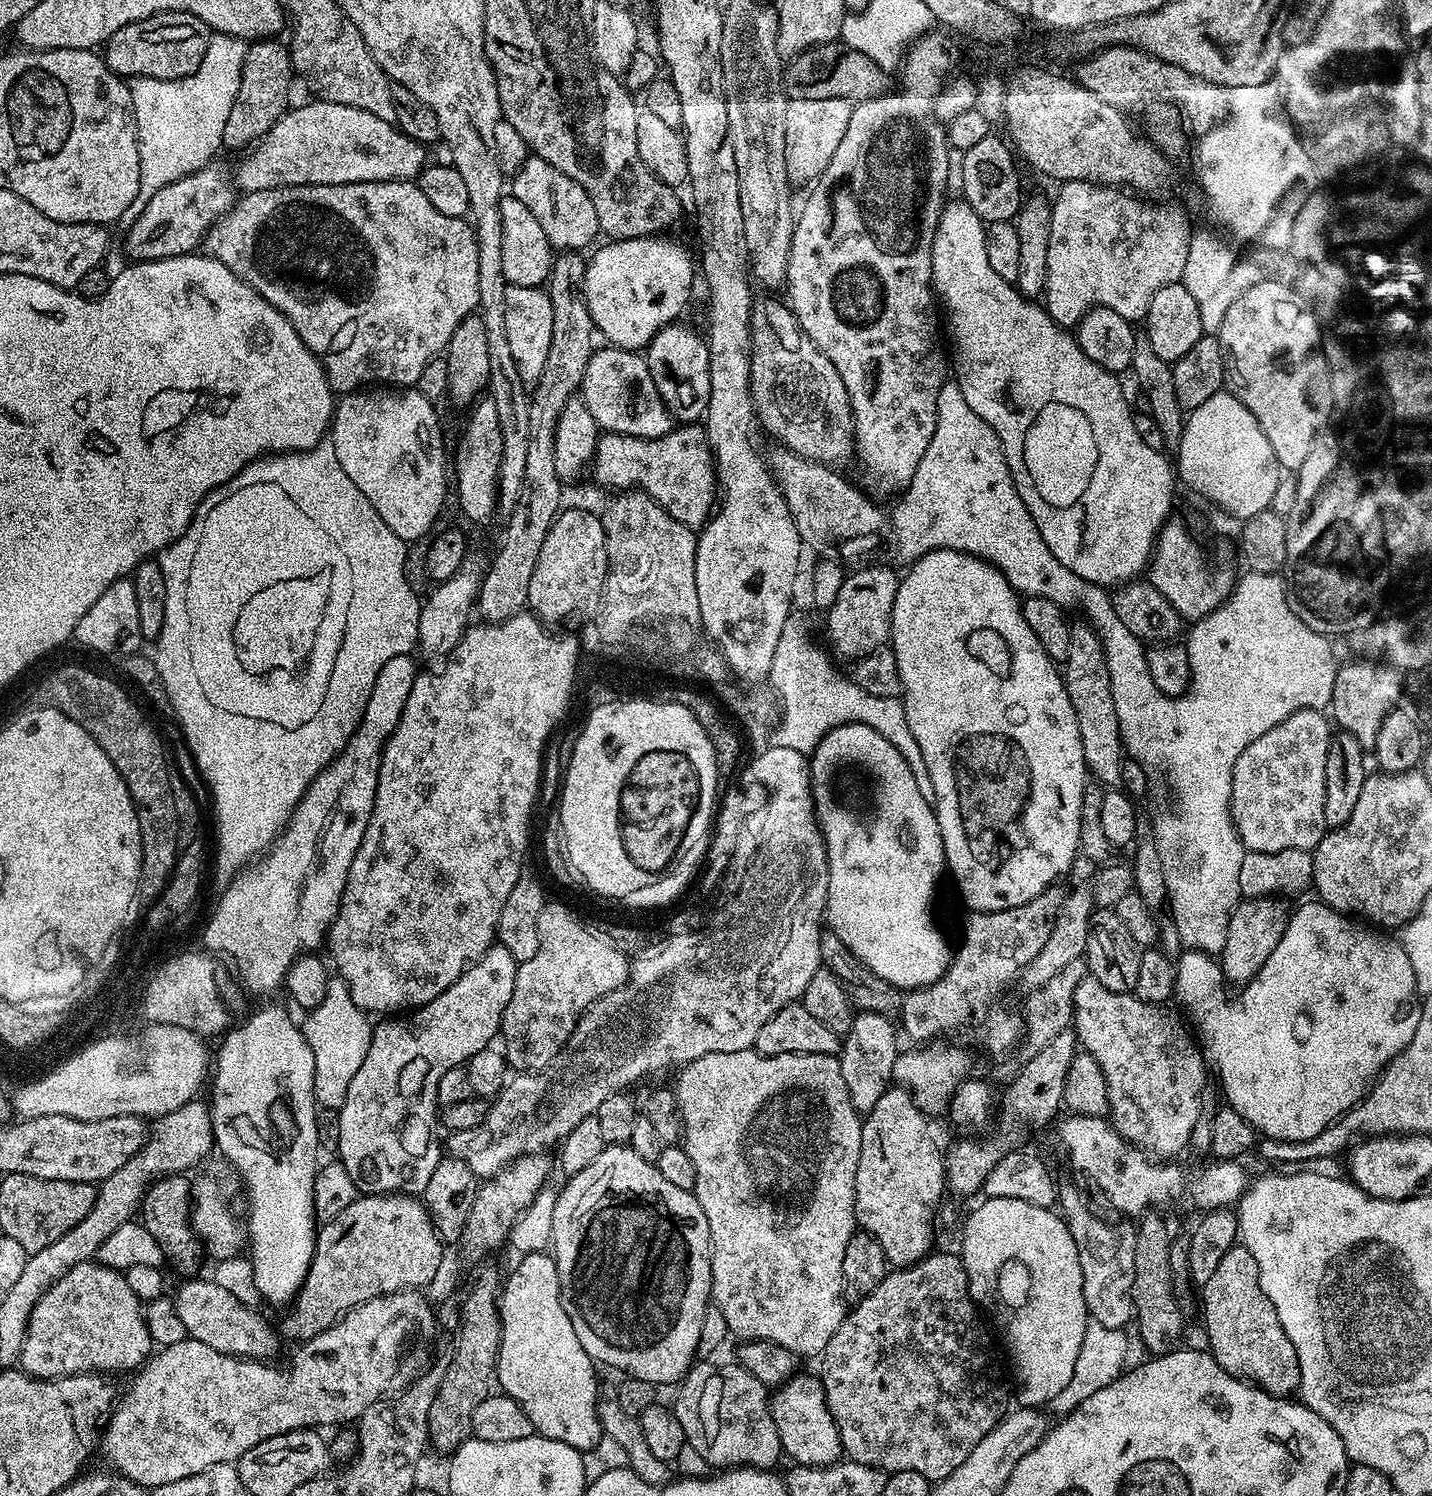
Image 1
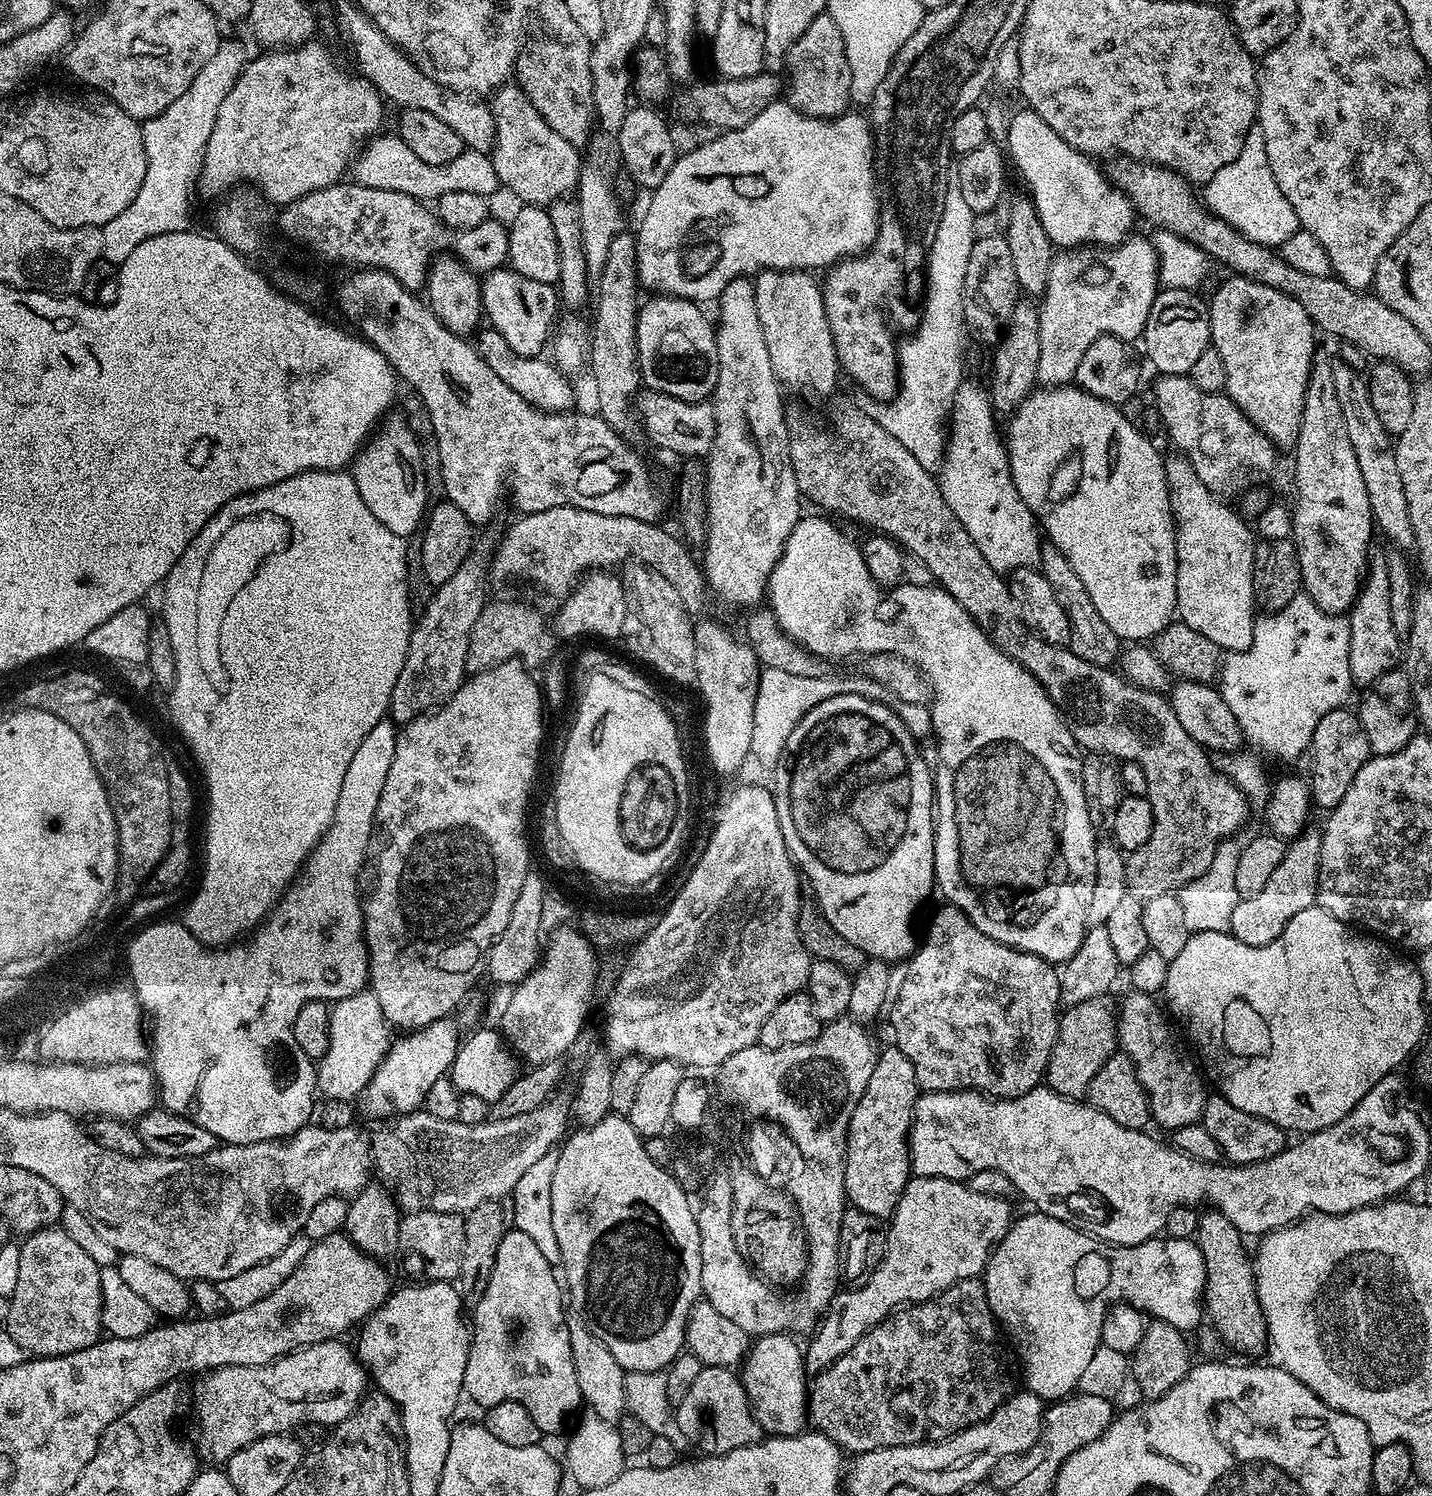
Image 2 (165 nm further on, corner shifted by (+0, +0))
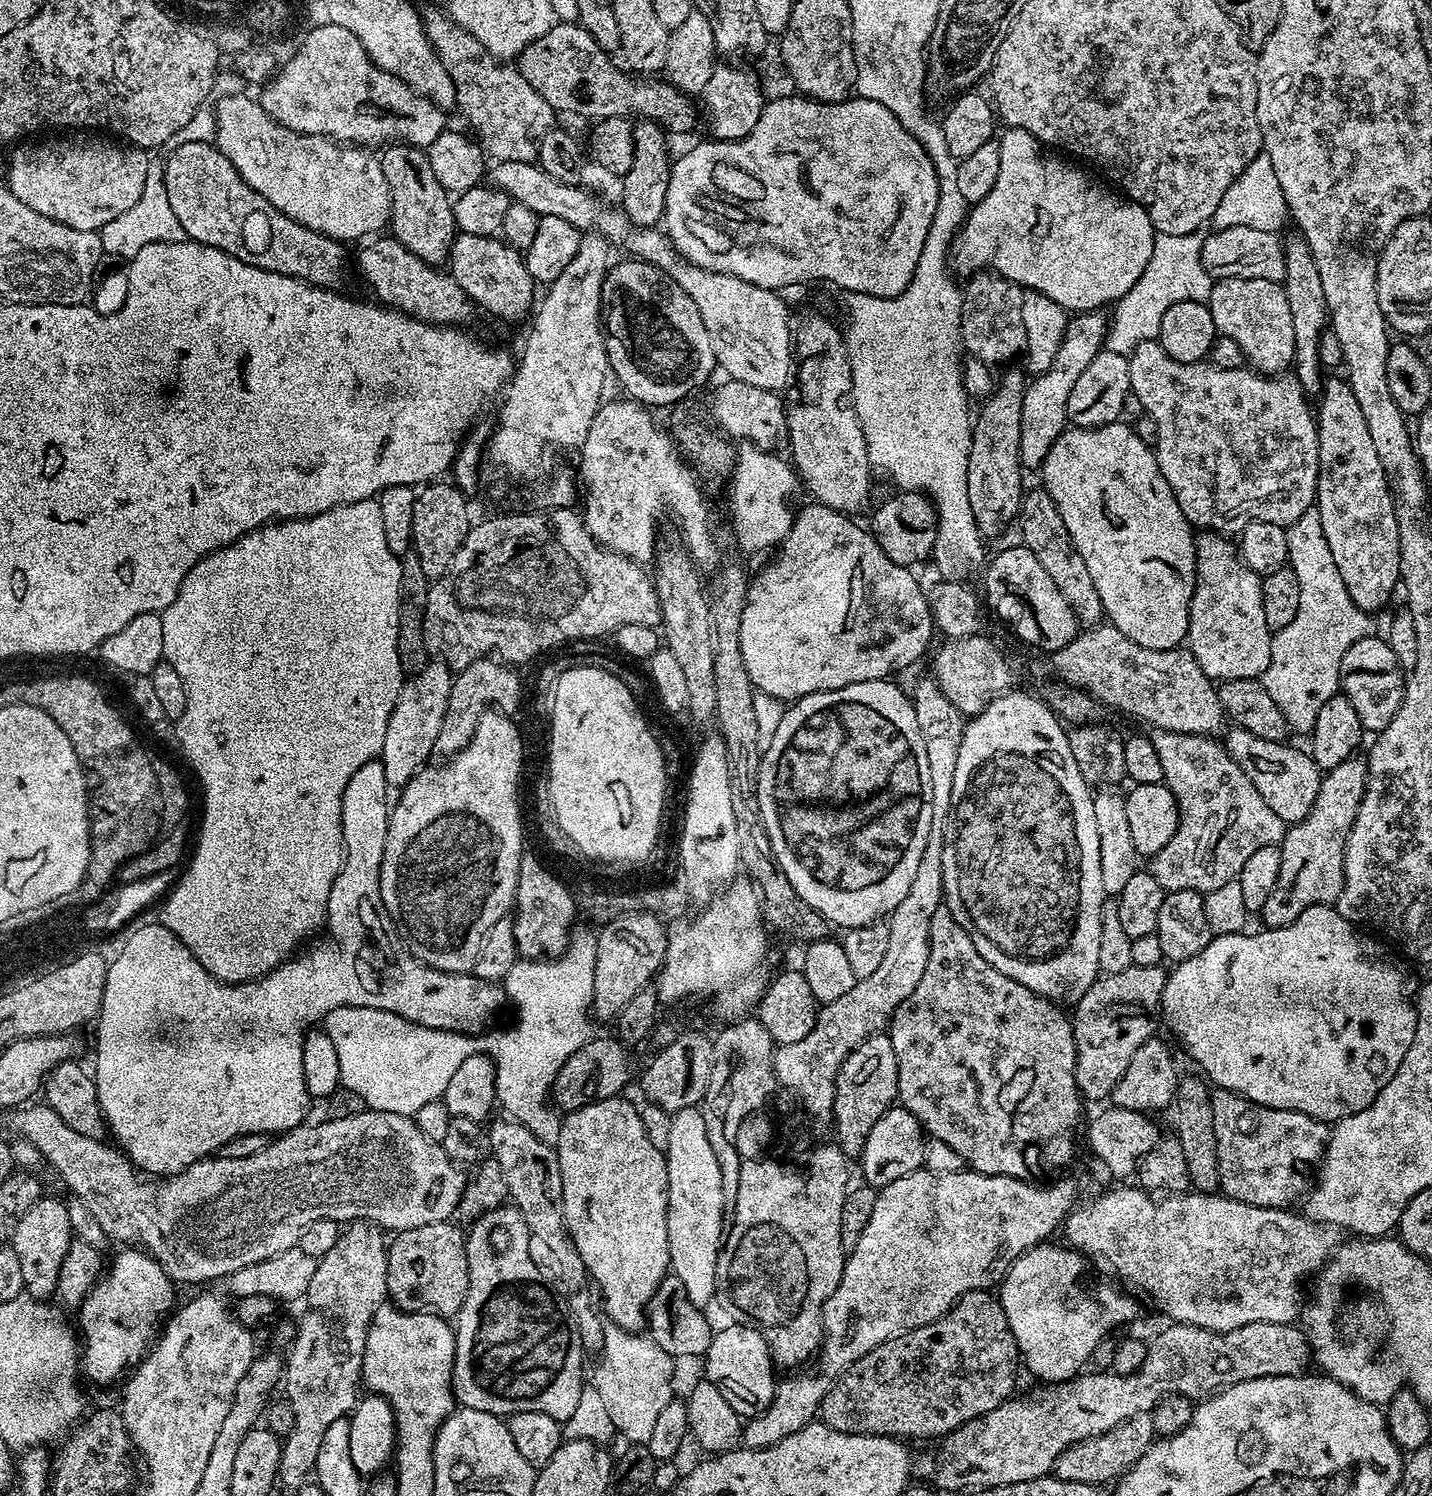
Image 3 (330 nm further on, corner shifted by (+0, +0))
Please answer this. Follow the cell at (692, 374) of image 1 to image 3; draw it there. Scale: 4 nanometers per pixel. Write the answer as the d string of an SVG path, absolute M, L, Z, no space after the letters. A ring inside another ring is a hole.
M620 258L613 263L608 269L606 278L602 282L602 302L600 303L600 311L602 313L602 323L605 330L604 349L608 355L608 367L614 380L617 380L622 387L625 388L627 395L631 399L639 400L645 406L653 406L652 404L665 404L671 406L679 400L686 399L693 395L695 388L700 388L712 376L712 371L717 371L718 365L716 355L714 354L714 345L710 343L710 333L706 331L706 322L702 322L702 314L698 314L698 306L694 306L694 301L690 299L690 294L686 294L686 290L682 290L682 286L678 286L678 282L674 282L674 278L670 278L670 274L666 274L662 270L658 270L658 266L654 266L645 260L635 258Z

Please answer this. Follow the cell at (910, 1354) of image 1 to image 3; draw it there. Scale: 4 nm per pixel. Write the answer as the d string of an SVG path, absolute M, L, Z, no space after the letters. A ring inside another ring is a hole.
M988 1290L967 1292L942 1318L938 1318L926 1326L918 1326L918 1330L910 1330L898 1338L890 1338L886 1342L882 1342L882 1346L874 1346L874 1350L870 1350L870 1354L858 1358L858 1362L854 1362L854 1366L846 1369L832 1383L832 1389L826 1394L818 1416L823 1423L828 1424L834 1430L845 1432L846 1434L858 1434L859 1436L894 1436L903 1438L908 1442L913 1442L912 1440L928 1440L931 1436L943 1438L949 1432L955 1432L956 1429L961 1428L964 1424L968 1424L972 1420L981 1419L987 1412L994 1410L999 1404L1009 1399L1015 1393L1012 1391L1016 1388L1016 1367L1019 1369L1021 1364L1020 1347L1016 1345L1016 1339L1010 1330L1010 1322L1006 1322L1006 1314L1002 1310L999 1299Z

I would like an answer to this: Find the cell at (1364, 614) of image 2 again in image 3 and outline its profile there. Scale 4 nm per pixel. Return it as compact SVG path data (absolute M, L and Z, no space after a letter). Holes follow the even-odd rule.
M1347 379L1323 381L1318 393L1320 405L1315 405L1316 429L1318 430L1318 446L1320 447L1320 477L1316 483L1315 508L1322 518L1322 531L1326 534L1326 546L1330 546L1330 554L1334 557L1334 566L1338 566L1338 574L1342 574L1342 582L1346 582L1346 590L1354 602L1363 612L1376 614L1376 611L1387 602L1392 591L1397 591L1400 584L1400 539L1398 538L1398 518L1396 517L1396 501L1392 494L1392 487L1388 485L1388 476L1382 470L1382 461L1378 458L1378 450L1370 438L1370 429L1366 426L1366 417L1358 407L1358 398L1354 398L1354 390L1348 385Z

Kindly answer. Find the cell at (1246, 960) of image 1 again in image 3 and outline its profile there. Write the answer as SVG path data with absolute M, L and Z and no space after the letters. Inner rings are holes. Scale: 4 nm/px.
M1353 758L1346 762L1342 762L1334 768L1327 769L1327 771L1321 775L1320 785L1318 786L1318 798L1314 802L1310 814L1306 814L1306 818L1302 822L1291 825L1291 827L1285 831L1284 841L1278 846L1280 853L1282 854L1282 870L1278 870L1278 882L1274 882L1274 890L1270 893L1270 898L1266 898L1266 906L1262 906L1262 910L1258 914L1259 919L1264 919L1264 922L1262 922L1264 928L1285 928L1286 926L1290 926L1290 922L1294 922L1294 918L1298 918L1298 914L1310 910L1310 906L1318 906L1319 904L1326 904L1329 906L1335 905L1336 900L1342 894L1342 890L1344 889L1344 851L1346 850L1346 838L1354 826L1354 818L1358 818L1358 806L1364 797L1367 777L1367 763L1360 758Z

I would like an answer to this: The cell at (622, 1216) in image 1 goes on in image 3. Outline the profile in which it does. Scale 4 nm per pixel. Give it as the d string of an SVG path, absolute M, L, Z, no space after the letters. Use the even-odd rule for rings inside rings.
M623 1095L611 1096L609 1100L596 1100L592 1104L587 1104L578 1110L567 1113L560 1121L558 1142L554 1147L562 1174L564 1221L568 1227L568 1233L571 1234L578 1246L578 1254L582 1254L582 1262L586 1266L591 1283L598 1289L598 1296L600 1292L601 1298L604 1299L603 1315L605 1317L608 1315L607 1319L619 1326L622 1331L636 1334L645 1327L648 1304L654 1298L658 1286L670 1272L671 1256L667 1244L667 1162L665 1153L660 1152L658 1146L652 1145L650 1138L646 1138L646 1130L642 1126L639 1107L624 1099Z

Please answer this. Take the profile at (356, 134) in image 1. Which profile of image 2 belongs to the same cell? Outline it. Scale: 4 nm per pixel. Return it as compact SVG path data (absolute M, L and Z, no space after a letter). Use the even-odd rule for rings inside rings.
M381 134L367 141L350 165L350 176L362 186L410 194L415 200L425 202L439 201L442 194L452 194L454 190L467 190L469 194L492 198L495 197L496 188L501 187L489 153L465 148L462 154L458 154L458 158L454 158L454 162L430 166L430 162L422 162L422 158L418 158L418 154L414 154L414 150L410 150L410 146L406 146L406 142L402 142L396 134Z

